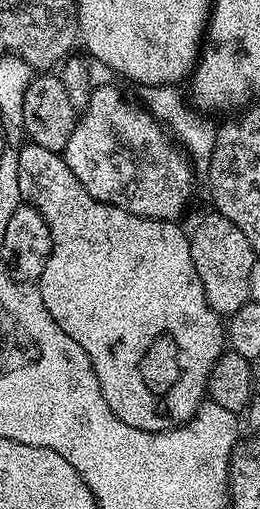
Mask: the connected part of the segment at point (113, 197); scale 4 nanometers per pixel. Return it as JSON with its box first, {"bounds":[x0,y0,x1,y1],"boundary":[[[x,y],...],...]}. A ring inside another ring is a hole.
{"bounds":[62,85,197,220],"boundary":[[[116,85],[93,87],[90,105],[79,112],[74,133],[70,133],[70,141],[66,141],[62,154],[66,165],[70,167],[70,173],[82,181],[82,189],[86,189],[90,197],[103,203],[113,203],[118,209],[126,209],[138,217],[179,220],[196,187],[197,172],[189,156],[173,142],[169,132],[153,119],[149,111],[143,106],[135,107],[127,103]]]}

